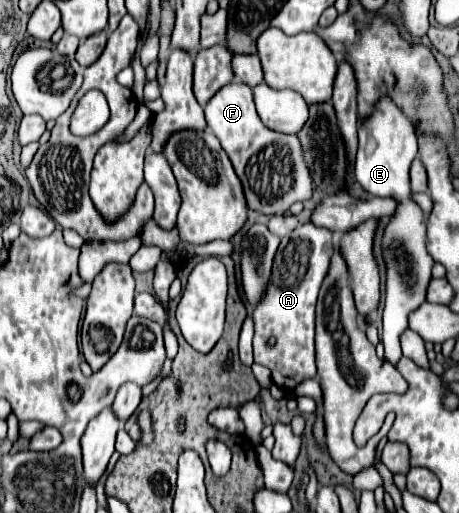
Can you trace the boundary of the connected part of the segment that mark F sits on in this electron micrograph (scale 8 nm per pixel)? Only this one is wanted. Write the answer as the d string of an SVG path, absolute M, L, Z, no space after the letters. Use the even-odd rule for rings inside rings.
M234 55L234 75L240 83L230 83L220 89L204 107L208 127L218 137L222 149L234 165L242 181L246 205L262 215L284 215L296 201L308 201L314 195L314 179L304 159L304 149L298 135L286 135L268 129L254 107L252 89L264 83L264 71L258 55ZM246 83L246 85L242 85ZM256 155L256 159L252 159Z

